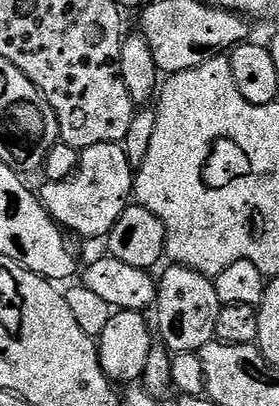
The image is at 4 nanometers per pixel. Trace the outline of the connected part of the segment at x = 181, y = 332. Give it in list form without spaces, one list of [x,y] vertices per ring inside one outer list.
[[[170,265],[167,268],[158,279],[157,334],[170,353],[201,352],[204,345],[215,342],[216,317],[220,317],[223,307],[214,288],[214,279],[209,275],[201,275],[191,267]]]

